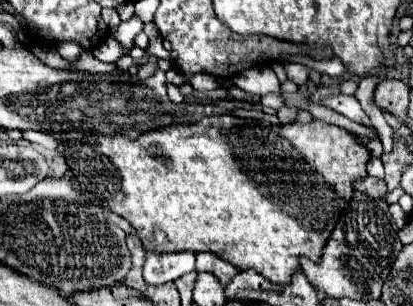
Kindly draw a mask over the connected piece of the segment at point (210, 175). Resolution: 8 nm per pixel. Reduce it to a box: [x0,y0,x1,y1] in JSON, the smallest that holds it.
[67,114,369,284]

